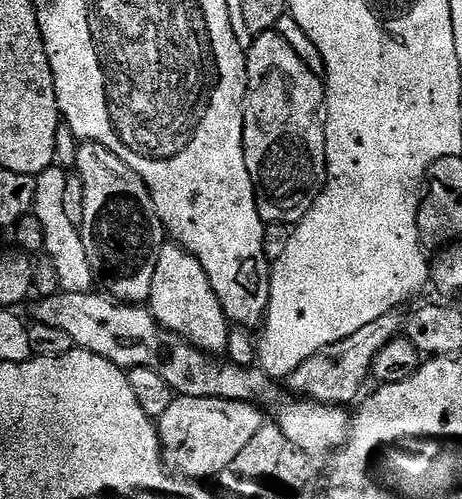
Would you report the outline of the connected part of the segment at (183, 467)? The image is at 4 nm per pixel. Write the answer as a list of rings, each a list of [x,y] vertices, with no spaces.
[[[176,396],[169,403],[165,413],[157,418],[159,426],[159,442],[163,448],[163,462],[172,473],[178,473],[180,477],[194,479],[200,483],[206,482],[206,477],[218,478],[227,472],[229,463],[237,459],[237,454],[257,431],[265,423],[264,410],[258,404],[250,401],[234,401],[233,399],[221,399],[220,397],[181,397]]]

